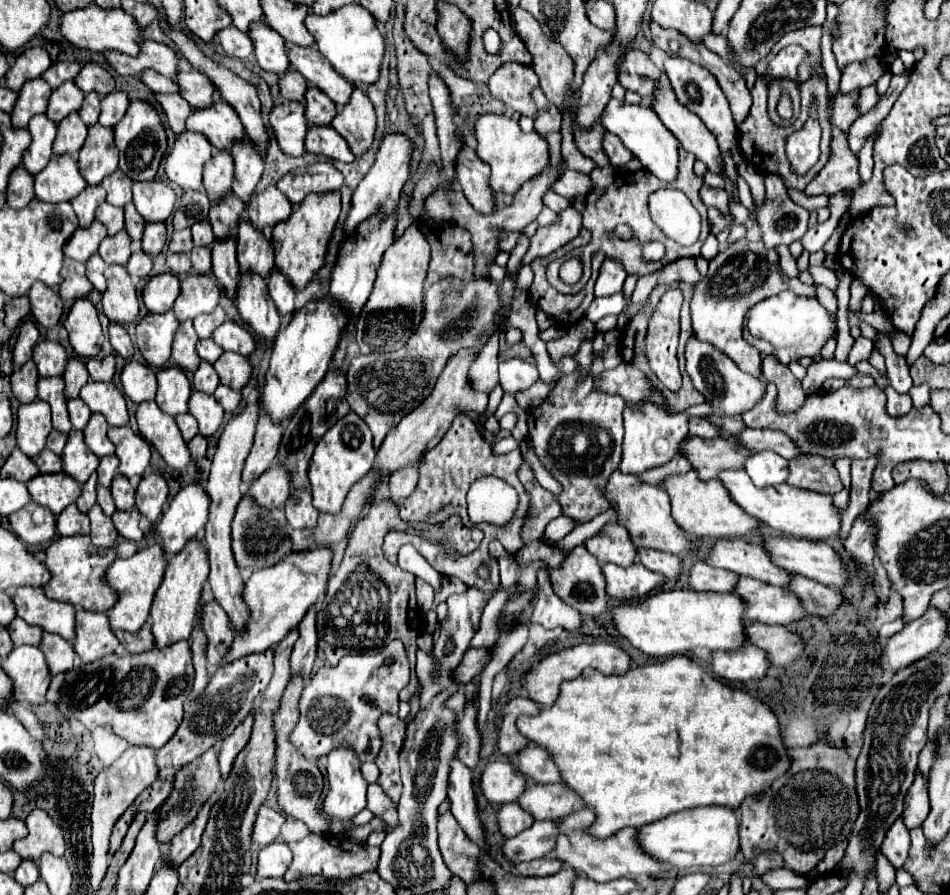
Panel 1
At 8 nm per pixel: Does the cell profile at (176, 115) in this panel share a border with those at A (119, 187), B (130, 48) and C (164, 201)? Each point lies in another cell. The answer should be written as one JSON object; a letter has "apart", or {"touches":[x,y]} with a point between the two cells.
{"A":"apart","B":"apart","C":"apart"}

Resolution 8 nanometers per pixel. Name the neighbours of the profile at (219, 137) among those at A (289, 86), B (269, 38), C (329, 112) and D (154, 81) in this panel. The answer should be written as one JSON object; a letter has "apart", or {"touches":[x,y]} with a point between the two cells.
{"A":"apart","B":"apart","C":"apart","D":"apart"}

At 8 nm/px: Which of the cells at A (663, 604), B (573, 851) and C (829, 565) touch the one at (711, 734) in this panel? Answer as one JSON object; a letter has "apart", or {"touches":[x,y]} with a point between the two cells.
{"A":{"touches":[667,657]},"B":{"touches":[594,822]},"C":"apart"}

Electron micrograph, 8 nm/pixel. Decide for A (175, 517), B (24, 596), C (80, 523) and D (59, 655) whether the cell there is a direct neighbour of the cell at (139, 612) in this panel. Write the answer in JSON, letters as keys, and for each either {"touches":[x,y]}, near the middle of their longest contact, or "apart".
{"A":{"touches":[163,549]},"B":"apart","C":"apart","D":"apart"}

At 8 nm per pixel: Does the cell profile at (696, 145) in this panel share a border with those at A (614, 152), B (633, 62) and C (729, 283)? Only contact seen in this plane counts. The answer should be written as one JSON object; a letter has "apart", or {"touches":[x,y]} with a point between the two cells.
{"A":"apart","B":{"touches":[656,89]},"C":"apart"}

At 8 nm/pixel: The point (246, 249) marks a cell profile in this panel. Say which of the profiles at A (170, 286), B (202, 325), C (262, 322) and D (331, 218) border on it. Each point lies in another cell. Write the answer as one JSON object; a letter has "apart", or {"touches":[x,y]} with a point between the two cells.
{"A":"apart","B":"apart","C":{"touches":[254,276]},"D":{"touches":[273,254]}}

